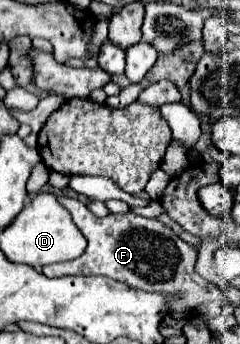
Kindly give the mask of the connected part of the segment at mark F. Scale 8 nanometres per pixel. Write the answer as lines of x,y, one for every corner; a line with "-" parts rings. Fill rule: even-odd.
58,194
56,198
72,214
72,220
88,240
88,246
84,254
76,260
44,266
42,272
46,276
54,278
54,276
76,276
76,274
82,276
100,274
146,292
164,292
164,294
180,296
180,300
176,300
178,310
174,312
194,312
200,304
218,300
222,296
216,284
208,282
196,272
194,266
196,266
198,250
192,244
184,242
180,236
176,236
174,230
162,224
160,220
144,218
132,212
108,214
104,218
98,218
86,208
84,202
76,198
70,198
66,194

